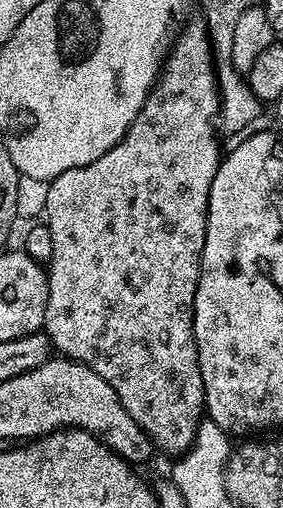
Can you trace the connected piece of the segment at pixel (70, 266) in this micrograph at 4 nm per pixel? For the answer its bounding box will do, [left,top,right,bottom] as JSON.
[43,23,223,458]

